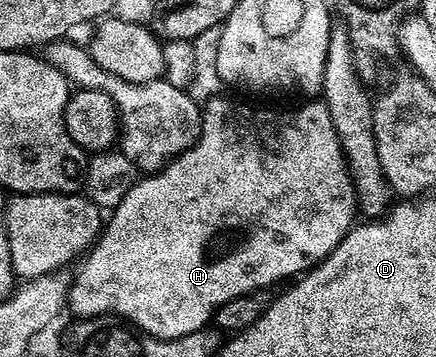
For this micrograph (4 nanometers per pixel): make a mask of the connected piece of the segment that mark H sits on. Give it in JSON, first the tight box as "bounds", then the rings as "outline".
{"bounds":[68,94,358,340],"outline":[[[226,94],[213,96],[205,101],[201,109],[202,125],[198,131],[197,142],[181,152],[165,168],[138,179],[130,187],[128,194],[124,194],[118,207],[109,213],[108,223],[81,261],[82,269],[72,276],[68,297],[69,311],[74,311],[75,317],[78,318],[117,316],[118,319],[133,324],[135,328],[147,332],[150,336],[161,340],[175,340],[184,334],[192,334],[207,327],[214,319],[214,311],[224,306],[224,302],[232,302],[232,298],[240,298],[250,292],[270,290],[273,284],[278,284],[281,280],[289,281],[291,278],[301,277],[315,264],[319,264],[325,256],[332,254],[332,250],[336,250],[338,243],[350,233],[356,223],[358,199],[354,193],[350,170],[346,167],[346,155],[342,153],[336,126],[332,126],[332,118],[325,103],[302,103],[306,104],[300,105],[299,108],[290,108],[287,112],[273,112],[270,108],[253,108],[250,104],[237,104],[236,101],[229,100]]]}

